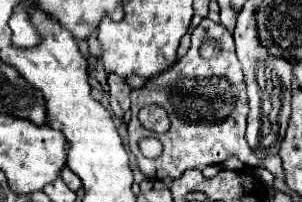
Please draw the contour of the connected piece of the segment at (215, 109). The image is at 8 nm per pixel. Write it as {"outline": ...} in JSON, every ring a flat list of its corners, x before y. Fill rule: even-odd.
{"outline":[[208,17,202,19,202,23,192,31,192,43,190,43,190,49,188,53,176,63,172,65,168,71,160,73,160,77,152,77,148,79,140,89,134,89,132,91,132,119,128,123,128,135,130,135,130,149,132,153,136,155,136,161,138,161,138,167,140,171,148,177,148,179,164,179,164,177,172,177,172,179,178,179,186,169,204,169,206,165,222,165,228,157,238,157,244,165,248,167,264,167,268,169,274,177,282,179,284,181,284,169,282,169,282,161,278,155,272,155,272,157,264,157,264,161,260,161,260,157,256,157,256,153,252,153,252,149,248,149,248,143,246,143,246,137,244,137,244,129,246,129,246,117,248,117,248,97,246,97,246,85,244,85,244,75,242,75,242,69,240,69,240,61,236,57,236,51,234,51,234,39,232,35,228,33,228,29,224,29,220,23,214,23,210,21],[202,29,208,29,208,37,212,39,218,39,222,43,222,53,220,57,216,57,214,61,202,61,200,55,198,55,198,47,202,43],[150,103,156,103,160,107,164,107,170,115,170,121,172,121,172,127,170,131,166,133,154,133,154,131,148,131,140,125,138,121,138,111,140,107,144,105,150,105],[146,137,154,137,162,143,162,153,154,159,148,159,142,155,140,147,138,147,138,141,140,139,146,139]]}

